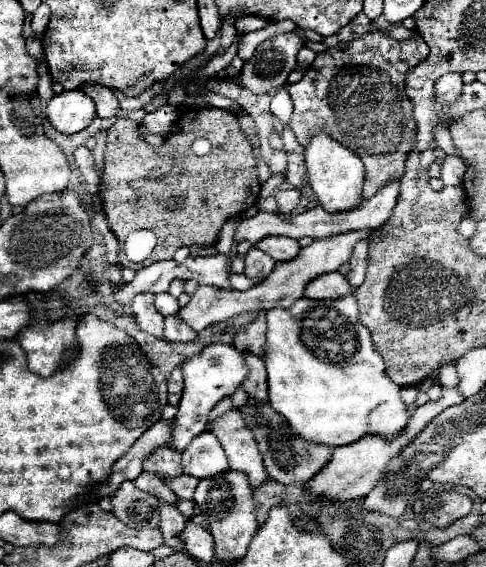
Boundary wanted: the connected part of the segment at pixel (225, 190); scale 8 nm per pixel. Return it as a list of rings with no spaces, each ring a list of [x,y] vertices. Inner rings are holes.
[[[178,108],[178,114],[180,116],[176,120],[176,126],[166,136],[162,146],[146,144],[142,134],[138,132],[138,124],[134,120],[128,120],[128,118],[116,120],[114,126],[108,130],[106,152],[104,152],[106,172],[102,176],[102,184],[100,184],[98,196],[100,196],[104,212],[108,216],[110,230],[118,238],[118,246],[120,246],[118,264],[124,266],[124,268],[140,270],[140,268],[150,266],[150,264],[160,262],[160,260],[172,260],[174,250],[180,248],[180,246],[192,246],[192,244],[212,246],[216,242],[216,238],[218,238],[218,232],[220,232],[222,224],[228,218],[244,214],[248,208],[254,206],[254,202],[260,196],[260,180],[258,180],[258,172],[256,172],[256,160],[254,160],[254,156],[250,152],[248,136],[240,128],[240,118],[234,112],[220,110],[220,108],[200,108],[200,110],[198,108]],[[196,138],[206,138],[212,144],[210,152],[200,156],[200,158],[190,150],[190,146],[192,146],[192,142]],[[172,154],[180,156],[184,160],[188,158],[192,170],[186,170],[186,172],[180,172],[180,174],[176,170],[170,170],[170,166],[166,164],[166,158],[172,156]],[[152,170],[162,170],[164,176],[160,180],[152,182],[148,178],[148,174]],[[140,228],[152,230],[156,234],[156,238],[158,238],[158,244],[156,244],[156,248],[152,250],[152,254],[144,262],[136,264],[136,262],[130,262],[126,258],[126,254],[122,254],[122,250],[124,250],[126,236],[132,230],[140,230]]]

